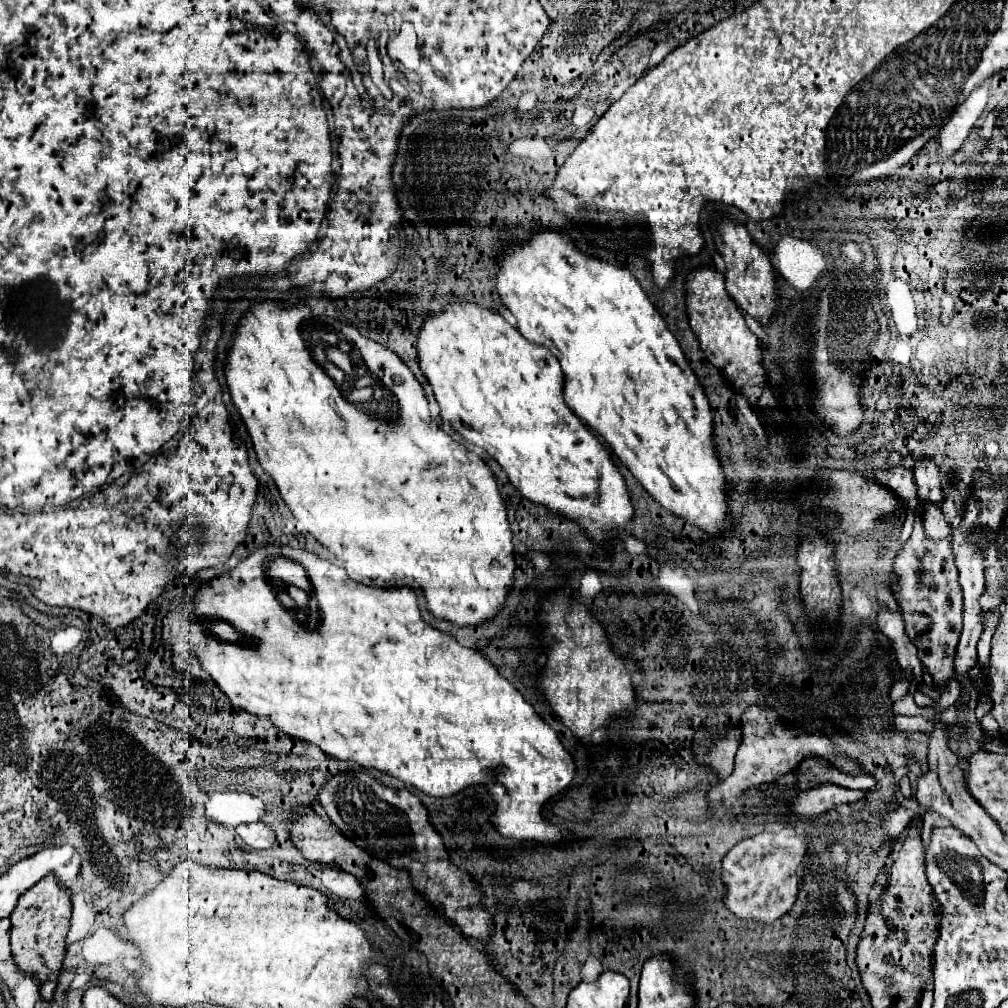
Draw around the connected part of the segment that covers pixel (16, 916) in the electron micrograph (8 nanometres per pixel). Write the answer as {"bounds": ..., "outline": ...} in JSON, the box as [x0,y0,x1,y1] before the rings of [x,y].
{"bounds":[11,876,71,1002],"outline":[[[45,876],[31,890],[27,890],[17,908],[11,914],[11,950],[15,964],[39,982],[39,994],[43,1000],[51,1002],[57,986],[57,976],[65,958],[65,936],[69,932],[71,918],[71,898],[67,890],[55,882],[53,876]]]}

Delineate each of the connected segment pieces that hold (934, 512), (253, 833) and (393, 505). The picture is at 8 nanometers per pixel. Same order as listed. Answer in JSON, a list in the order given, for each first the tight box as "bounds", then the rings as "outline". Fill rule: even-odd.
[{"bounds":[923,504,953,540],"outline":[[[927,504],[923,510],[923,528],[925,528],[925,534],[935,540],[953,538],[953,528],[943,518],[943,512],[939,508],[933,508],[933,504]]]},{"bounds":[237,824,273,849],"outline":[[[249,824],[249,826],[239,826],[237,828],[239,837],[247,846],[252,849],[267,849],[273,844],[273,830],[265,824]]]},{"bounds":[225,302,515,626],"outline":[[[255,302],[255,308],[241,320],[237,334],[233,338],[231,344],[231,352],[225,364],[225,376],[229,382],[229,390],[233,396],[235,406],[241,412],[241,418],[247,426],[247,432],[253,440],[259,464],[263,466],[263,470],[275,480],[281,498],[285,500],[285,504],[289,506],[289,510],[293,512],[293,516],[303,524],[303,528],[319,542],[323,544],[337,560],[341,560],[345,564],[345,568],[349,570],[349,578],[367,586],[377,586],[377,588],[389,588],[389,586],[407,586],[411,590],[423,590],[425,600],[427,600],[427,610],[433,618],[441,618],[441,620],[449,620],[457,626],[479,626],[479,624],[487,624],[493,622],[493,618],[503,610],[509,592],[515,586],[515,550],[513,550],[513,532],[509,528],[509,520],[507,520],[507,506],[505,500],[499,494],[499,486],[497,486],[497,478],[491,472],[491,468],[471,450],[467,450],[463,444],[457,444],[445,430],[441,430],[441,426],[433,420],[431,412],[429,412],[429,404],[427,398],[423,394],[423,386],[417,382],[417,378],[413,376],[413,372],[403,364],[403,360],[393,354],[391,350],[387,350],[383,344],[377,344],[369,338],[363,338],[355,328],[345,326],[333,318],[327,316],[313,316],[313,312],[305,306],[293,306],[293,308],[279,308],[277,302]],[[315,330],[331,330],[341,334],[347,342],[351,342],[359,354],[363,356],[369,372],[395,396],[397,404],[399,404],[399,418],[393,422],[385,422],[379,416],[367,416],[367,412],[363,410],[363,406],[359,408],[353,402],[347,402],[339,388],[335,386],[333,378],[327,376],[327,372],[315,362],[311,348],[309,348],[309,340],[315,338]]]}]

